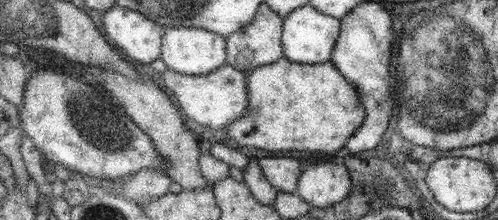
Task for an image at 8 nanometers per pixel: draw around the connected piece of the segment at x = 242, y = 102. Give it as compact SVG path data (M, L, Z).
M227 63L206 75L184 75L177 71L167 70L163 78L167 87L177 96L179 106L187 114L190 125L196 129L203 128L199 131L204 135L235 122L247 111L249 92L246 72L233 68Z

